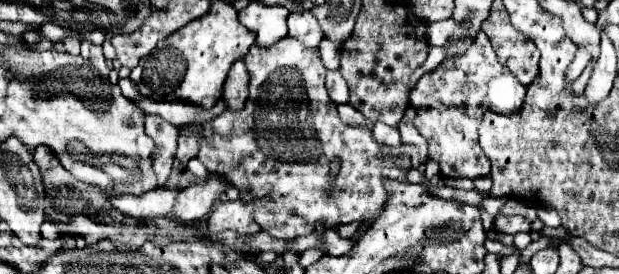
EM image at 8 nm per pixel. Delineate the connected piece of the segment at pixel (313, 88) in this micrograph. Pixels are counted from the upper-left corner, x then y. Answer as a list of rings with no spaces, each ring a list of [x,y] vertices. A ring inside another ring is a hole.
[[[283,37],[279,39],[275,45],[267,47],[267,49],[259,49],[257,45],[253,45],[245,57],[245,63],[247,63],[247,69],[249,69],[249,75],[251,75],[251,89],[249,89],[249,105],[243,109],[243,111],[225,111],[223,113],[223,123],[219,119],[217,123],[217,117],[213,121],[207,123],[207,133],[203,133],[203,145],[199,149],[199,159],[201,163],[213,173],[213,175],[219,175],[223,177],[225,181],[231,181],[231,185],[239,187],[243,193],[241,193],[241,199],[247,201],[251,197],[261,197],[261,195],[271,195],[275,201],[277,201],[277,209],[275,213],[259,213],[259,217],[255,217],[261,225],[261,229],[265,229],[271,237],[275,239],[283,239],[283,241],[291,241],[299,235],[309,235],[315,231],[317,223],[323,223],[325,229],[337,229],[339,225],[345,225],[345,223],[353,223],[353,221],[373,221],[375,217],[379,217],[379,213],[383,211],[387,199],[389,199],[389,193],[387,189],[383,187],[383,181],[385,179],[393,179],[393,181],[401,181],[401,183],[409,183],[407,179],[407,169],[403,169],[399,165],[399,159],[397,155],[381,155],[381,149],[385,149],[385,145],[381,145],[379,141],[375,141],[373,133],[371,133],[371,127],[367,125],[343,125],[341,119],[339,119],[339,113],[337,113],[337,107],[331,103],[329,95],[327,95],[327,89],[325,89],[325,75],[327,75],[327,69],[319,57],[319,49],[315,47],[307,47],[303,43],[299,43],[295,37]],[[339,159],[339,173],[337,175],[331,175],[331,161]]]

